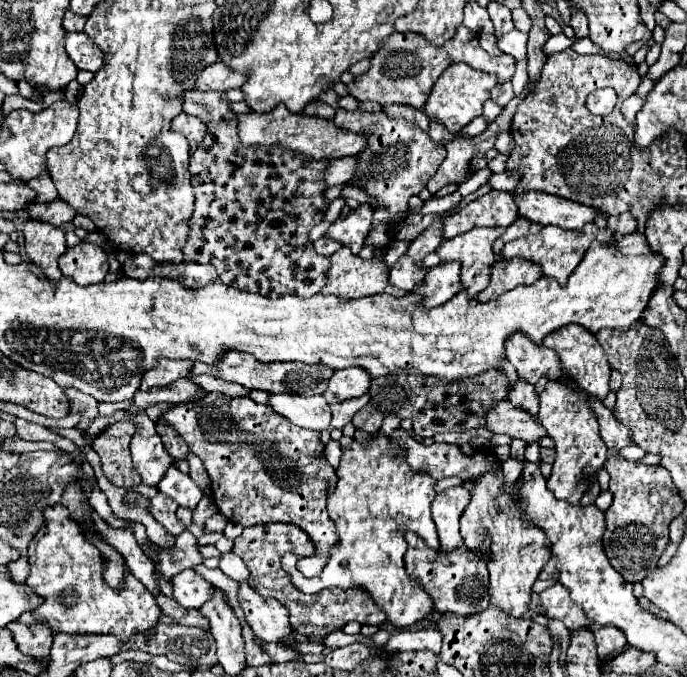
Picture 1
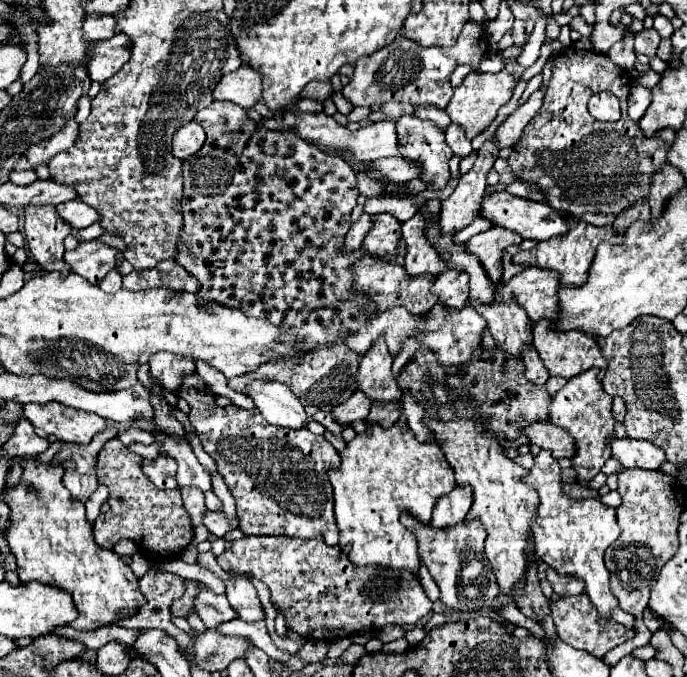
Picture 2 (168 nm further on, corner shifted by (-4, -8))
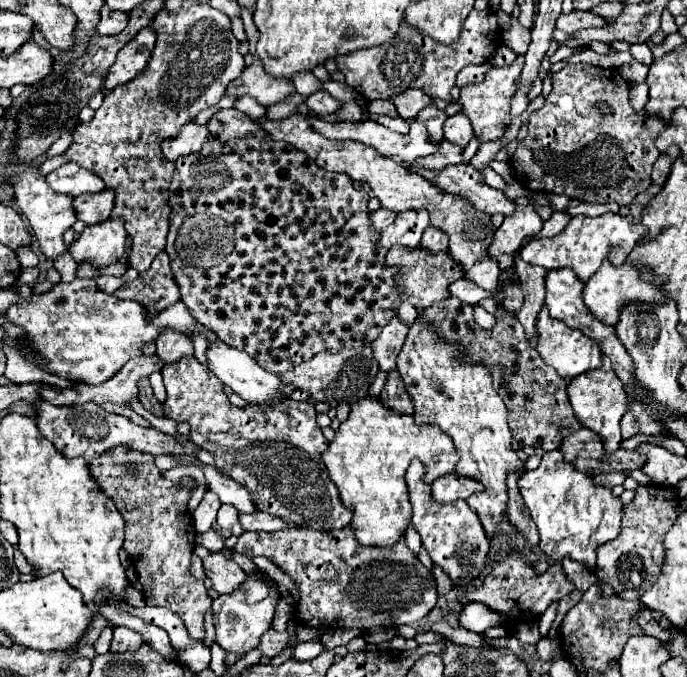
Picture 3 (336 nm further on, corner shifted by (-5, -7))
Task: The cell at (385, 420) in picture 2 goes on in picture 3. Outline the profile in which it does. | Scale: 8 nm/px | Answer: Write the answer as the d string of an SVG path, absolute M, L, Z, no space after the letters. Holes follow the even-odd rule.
M398 370L388 372L388 380L386 380L386 386L380 394L380 402L386 408L396 410L398 414L412 414L414 412L414 406L406 394L406 388L404 388L404 382L400 380Z

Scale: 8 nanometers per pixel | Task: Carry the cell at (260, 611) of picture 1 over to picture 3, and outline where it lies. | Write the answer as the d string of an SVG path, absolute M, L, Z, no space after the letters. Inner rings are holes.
M216 552L204 558L204 572L212 580L212 588L218 594L234 592L248 578L234 560L228 560Z

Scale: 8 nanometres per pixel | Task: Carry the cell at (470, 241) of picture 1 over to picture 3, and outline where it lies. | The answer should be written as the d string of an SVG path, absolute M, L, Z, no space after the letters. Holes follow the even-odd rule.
M518 206L512 216L506 216L502 226L494 232L494 240L488 246L488 254L496 256L498 268L506 270L514 264L512 252L516 252L528 236L538 234L542 228L542 218L532 206Z

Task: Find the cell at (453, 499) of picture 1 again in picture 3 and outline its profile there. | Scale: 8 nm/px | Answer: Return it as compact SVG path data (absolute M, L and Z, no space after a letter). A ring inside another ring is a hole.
M456 474L440 476L432 484L432 498L436 502L456 502L466 500L470 494L480 492L480 484L472 478L458 478Z

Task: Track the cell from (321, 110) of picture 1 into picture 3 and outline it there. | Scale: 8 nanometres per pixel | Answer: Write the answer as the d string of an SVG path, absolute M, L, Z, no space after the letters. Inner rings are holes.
M318 90L316 94L312 94L312 96L306 98L306 106L316 116L328 116L328 114L332 114L332 112L336 112L340 108L340 102L334 100L328 92Z

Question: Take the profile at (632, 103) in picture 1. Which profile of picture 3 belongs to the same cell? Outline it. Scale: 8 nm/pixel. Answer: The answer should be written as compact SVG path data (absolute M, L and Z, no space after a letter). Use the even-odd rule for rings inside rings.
M648 84L632 86L632 96L630 96L632 108L636 108L640 112L646 106L646 102L648 102Z

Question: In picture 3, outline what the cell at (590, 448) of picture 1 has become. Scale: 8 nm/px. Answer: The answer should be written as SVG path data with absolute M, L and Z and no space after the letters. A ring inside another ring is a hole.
M604 356L604 364L602 368L596 368L592 372L584 372L576 378L572 378L572 382L568 384L568 398L570 398L570 404L572 404L572 410L574 410L574 416L576 420L596 432L600 438L602 438L602 444L604 444L604 452L612 454L620 448L620 418L624 416L626 412L626 402L628 398L624 396L624 384L620 382L620 378L616 376L614 368L612 368L612 362L608 360L608 356Z

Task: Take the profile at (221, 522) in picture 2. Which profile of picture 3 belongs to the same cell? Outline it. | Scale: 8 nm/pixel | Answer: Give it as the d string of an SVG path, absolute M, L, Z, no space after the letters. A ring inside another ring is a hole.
M238 512L238 522L242 526L242 530L266 530L266 532L274 532L274 530L282 530L282 528L292 528L292 524L274 518L266 512L252 512L252 514L240 514Z

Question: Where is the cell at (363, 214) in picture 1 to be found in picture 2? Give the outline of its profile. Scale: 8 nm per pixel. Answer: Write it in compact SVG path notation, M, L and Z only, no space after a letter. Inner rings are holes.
M373 215L373 229L367 233L363 241L365 253L383 259L395 259L399 253L399 239L401 239L401 223L391 215Z

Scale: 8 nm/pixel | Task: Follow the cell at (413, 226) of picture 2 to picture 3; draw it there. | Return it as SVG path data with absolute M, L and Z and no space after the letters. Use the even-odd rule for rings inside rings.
M428 226L424 230L424 236L422 236L422 244L420 246L424 250L428 250L430 254L438 254L438 252L442 252L442 250L448 248L448 238L438 228Z

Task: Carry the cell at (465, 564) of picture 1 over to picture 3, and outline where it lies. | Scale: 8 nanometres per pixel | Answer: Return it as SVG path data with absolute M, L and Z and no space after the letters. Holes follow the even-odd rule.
M414 460L406 472L406 484L410 494L410 504L412 504L412 526L422 536L422 546L430 554L432 562L450 576L456 588L480 586L484 580L486 558L490 548L490 542L484 534L480 518L464 500L456 500L452 504L434 502L430 496L430 486L426 486L422 478L424 478L424 466L422 462Z

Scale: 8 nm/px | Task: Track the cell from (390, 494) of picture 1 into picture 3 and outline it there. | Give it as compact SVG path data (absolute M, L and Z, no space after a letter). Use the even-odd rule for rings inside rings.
M366 396L352 404L350 416L340 424L330 448L322 454L322 460L330 472L330 480L336 484L342 502L354 512L352 530L362 546L392 548L410 526L410 502L404 482L404 474L412 460L420 460L426 468L424 482L432 484L438 476L454 472L460 456L452 438L444 436L440 428L432 424L416 424L414 416L402 416L384 408L378 398Z

